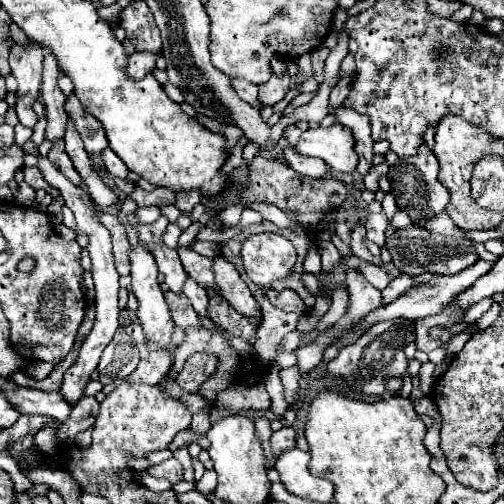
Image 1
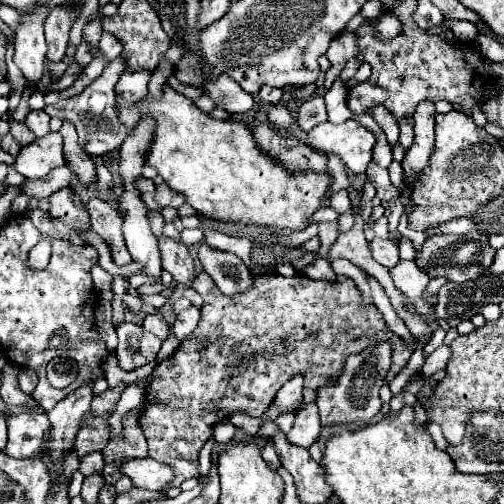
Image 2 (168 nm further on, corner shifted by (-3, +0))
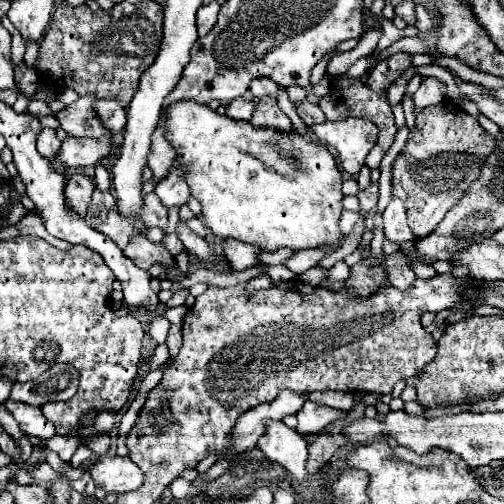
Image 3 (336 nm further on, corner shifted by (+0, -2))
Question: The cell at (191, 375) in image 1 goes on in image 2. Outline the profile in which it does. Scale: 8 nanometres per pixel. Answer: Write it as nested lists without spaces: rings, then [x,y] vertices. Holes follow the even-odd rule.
[[[200,272],[192,280],[192,288],[204,300],[196,334],[208,338],[208,346],[202,348],[196,346],[196,342],[182,342],[168,360],[154,368],[146,386],[144,414],[140,416],[140,426],[148,440],[148,456],[156,462],[172,466],[174,470],[174,480],[168,484],[168,488],[180,486],[184,480],[198,476],[198,452],[212,436],[212,428],[218,422],[230,418],[236,412],[260,418],[274,400],[274,394],[282,388],[284,382],[288,382],[288,378],[302,374],[306,388],[318,390],[320,386],[328,386],[328,382],[340,376],[346,356],[358,354],[380,342],[390,342],[392,366],[384,378],[384,384],[390,384],[390,380],[402,372],[412,352],[420,344],[418,338],[412,338],[412,344],[408,344],[404,338],[394,334],[376,306],[372,306],[372,310],[360,310],[360,294],[350,278],[344,282],[314,282],[304,274],[292,277],[262,275],[254,277],[248,293],[230,298],[218,289],[206,272]]]

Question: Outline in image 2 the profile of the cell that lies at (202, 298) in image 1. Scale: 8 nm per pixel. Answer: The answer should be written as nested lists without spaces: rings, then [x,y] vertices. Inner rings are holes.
[[[162,236],[160,238],[160,256],[162,256],[162,268],[168,270],[178,284],[186,286],[186,280],[192,280],[196,276],[194,258],[180,240]]]

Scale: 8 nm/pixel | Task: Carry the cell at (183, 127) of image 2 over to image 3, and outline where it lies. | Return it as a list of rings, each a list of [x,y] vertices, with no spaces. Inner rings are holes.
[[[179,100],[165,110],[165,138],[171,142],[171,146],[177,152],[175,168],[183,168],[183,178],[187,180],[187,184],[191,188],[191,196],[201,202],[205,224],[211,228],[211,232],[215,236],[235,238],[235,240],[241,240],[241,242],[247,242],[247,244],[257,244],[267,252],[283,248],[283,246],[293,248],[293,250],[317,248],[317,246],[323,246],[323,244],[335,244],[341,238],[341,230],[339,230],[339,218],[341,218],[341,212],[343,212],[343,208],[341,208],[341,198],[343,198],[343,194],[341,194],[341,172],[337,168],[335,158],[325,148],[311,142],[309,138],[303,138],[297,132],[293,132],[293,136],[281,136],[281,132],[273,132],[273,130],[263,130],[263,128],[255,130],[245,120],[231,120],[227,116],[219,116],[209,106],[193,102],[193,100]]]

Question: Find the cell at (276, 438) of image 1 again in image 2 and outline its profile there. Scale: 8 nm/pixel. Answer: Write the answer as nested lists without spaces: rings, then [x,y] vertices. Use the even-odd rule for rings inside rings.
[[[306,404],[300,412],[296,412],[296,420],[292,430],[288,432],[288,442],[310,448],[320,432],[320,422],[318,422],[318,406],[316,404]]]

